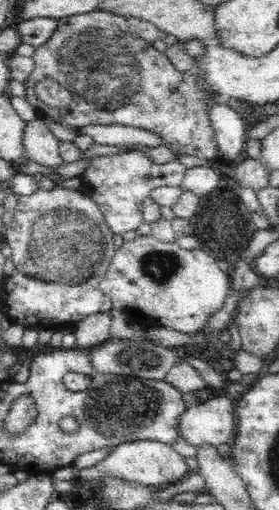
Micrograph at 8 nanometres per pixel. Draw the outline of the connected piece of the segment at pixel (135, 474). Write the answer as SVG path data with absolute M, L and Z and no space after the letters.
M138 440L113 446L100 463L92 467L77 470L76 478L100 484L105 478L116 478L124 482L133 482L140 486L152 486L161 489L164 485L173 485L188 477L192 472L186 466L184 457L172 448L171 444L156 440Z

